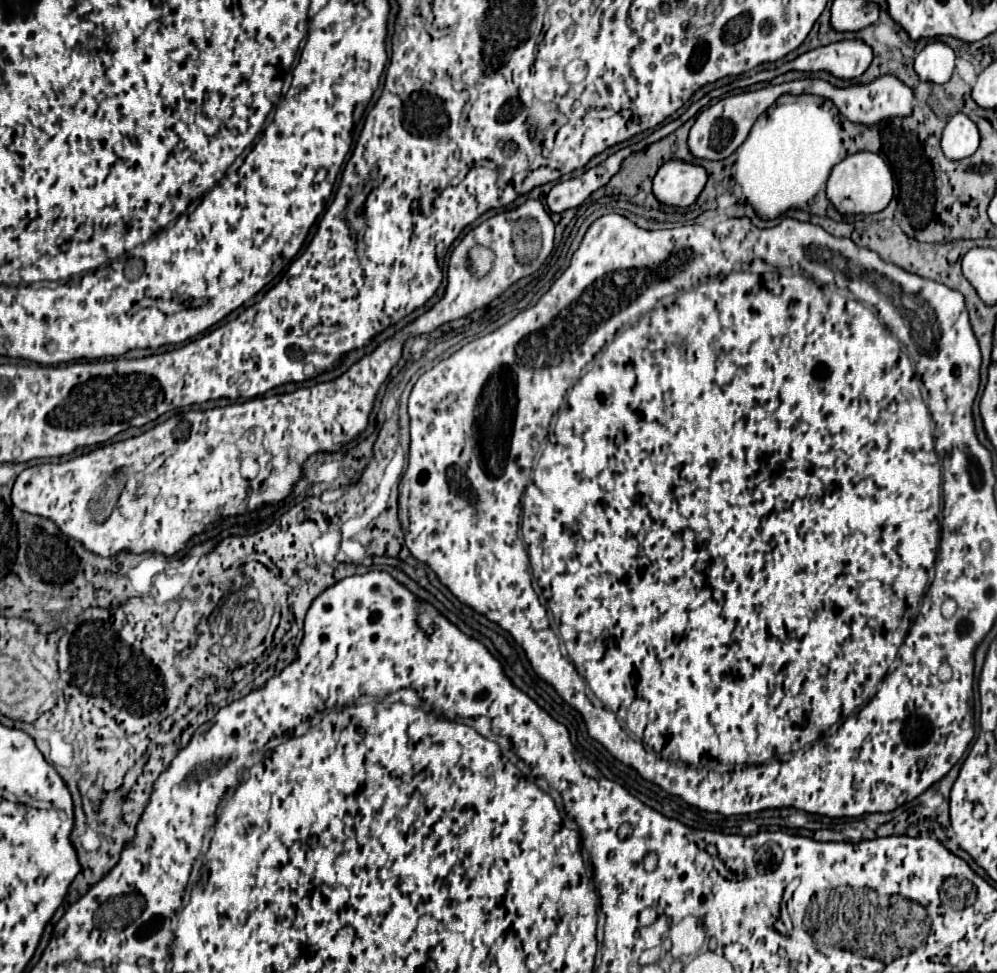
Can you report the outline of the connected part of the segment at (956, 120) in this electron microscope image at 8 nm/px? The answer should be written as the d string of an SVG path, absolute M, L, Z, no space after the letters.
M956 113L948 119L944 133L942 133L942 151L948 159L964 159L970 157L980 143L980 133L976 123L964 115Z

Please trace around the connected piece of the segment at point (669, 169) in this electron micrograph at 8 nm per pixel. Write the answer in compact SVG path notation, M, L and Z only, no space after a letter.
M670 159L658 169L654 177L654 195L666 205L686 207L696 201L706 185L706 179L708 173L702 165Z

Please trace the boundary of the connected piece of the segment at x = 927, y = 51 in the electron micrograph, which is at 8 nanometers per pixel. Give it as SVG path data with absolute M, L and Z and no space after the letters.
M930 41L914 59L914 69L922 81L946 83L952 75L956 55L944 41Z

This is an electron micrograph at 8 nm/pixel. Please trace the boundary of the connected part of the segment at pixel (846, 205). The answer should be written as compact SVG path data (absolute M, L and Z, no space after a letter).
M860 151L842 159L838 165L832 167L832 173L826 183L828 199L844 215L856 215L856 213L868 215L882 211L892 199L892 189L894 189L894 179L886 161L870 151Z

